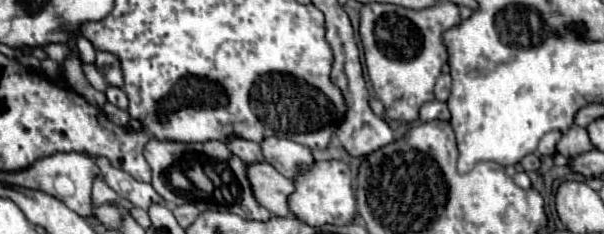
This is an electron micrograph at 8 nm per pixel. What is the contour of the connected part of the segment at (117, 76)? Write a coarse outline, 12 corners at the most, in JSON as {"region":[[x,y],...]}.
{"region":[[97,52],[95,66],[107,84],[123,84],[119,58]]}

